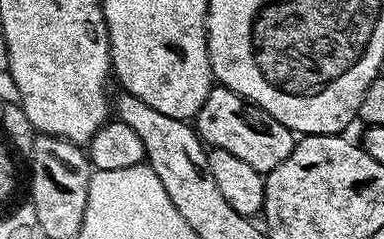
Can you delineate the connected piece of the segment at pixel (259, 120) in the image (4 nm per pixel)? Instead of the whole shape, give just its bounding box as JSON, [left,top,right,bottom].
[200,88,295,175]

